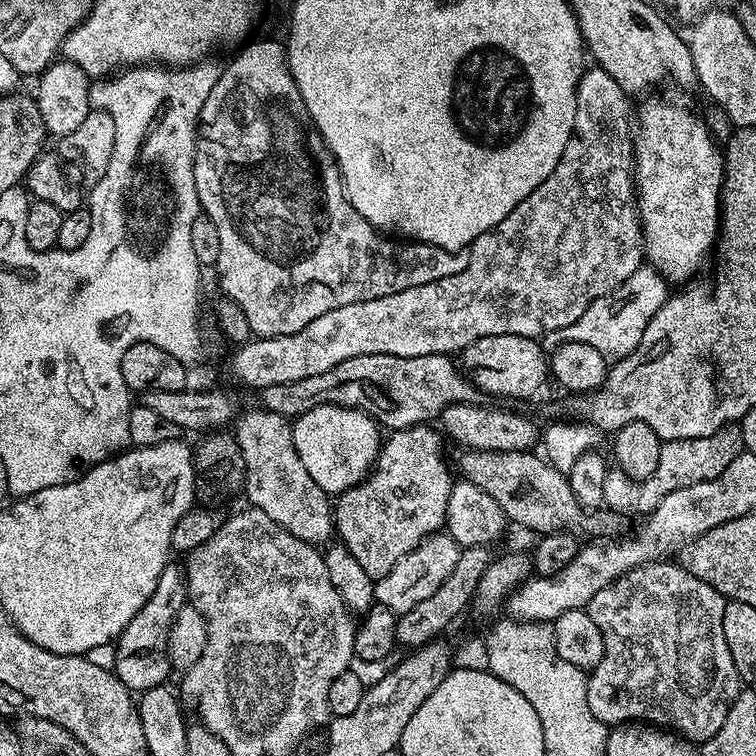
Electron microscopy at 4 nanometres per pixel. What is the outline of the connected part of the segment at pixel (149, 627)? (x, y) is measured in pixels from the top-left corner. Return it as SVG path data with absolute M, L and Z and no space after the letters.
M176 562L169 563L168 567L162 570L158 586L154 586L154 594L150 594L146 606L142 606L142 610L138 610L134 618L130 618L128 625L120 631L120 635L114 641L116 645L114 671L116 677L128 687L129 692L139 694L154 686L169 683L168 675L173 675L174 672L168 649L170 630L174 626L178 610L182 610L189 600L185 569L183 567L180 569Z

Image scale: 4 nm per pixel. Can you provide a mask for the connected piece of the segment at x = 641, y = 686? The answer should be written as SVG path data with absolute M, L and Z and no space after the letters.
M676 562L643 564L622 574L602 590L598 590L598 594L594 594L594 598L590 598L586 609L590 618L594 618L598 630L602 630L602 646L604 647L602 662L598 662L598 666L593 668L588 676L588 705L594 718L598 718L606 726L629 722L647 722L665 730L671 729L683 736L685 740L693 742L703 742L709 740L714 734L718 734L722 722L726 722L726 714L730 710L734 698L738 698L738 694L742 690L740 675L738 670L734 670L734 658L730 658L730 646L726 646L726 634L722 634L722 614L725 603L724 597L718 590L714 590L714 586L710 586L702 578L694 578L694 574L690 574Z

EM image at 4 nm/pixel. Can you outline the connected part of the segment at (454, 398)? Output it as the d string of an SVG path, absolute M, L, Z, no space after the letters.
M362 354L358 358L346 358L346 362L338 362L338 366L322 374L298 378L298 382L278 382L263 389L263 407L279 416L295 418L306 414L306 410L314 410L314 406L337 404L368 413L377 424L388 430L413 428L416 424L425 423L432 411L433 415L446 404L463 404L477 399L476 385L448 360L451 359L447 355L438 354L418 358Z

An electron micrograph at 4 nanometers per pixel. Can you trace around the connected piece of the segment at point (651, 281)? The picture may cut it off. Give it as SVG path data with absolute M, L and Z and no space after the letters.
M648 266L634 270L634 274L630 274L630 278L626 278L626 282L622 282L622 286L618 286L610 294L592 302L586 310L586 314L582 314L582 318L578 318L578 322L565 328L562 333L563 339L586 342L612 362L629 356L634 350L634 346L638 346L638 342L642 342L642 330L646 330L650 318L654 318L654 314L658 314L658 310L668 299L670 287L668 288L667 283L669 284L669 281L663 271L653 270Z

